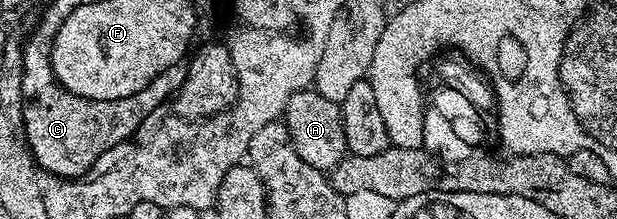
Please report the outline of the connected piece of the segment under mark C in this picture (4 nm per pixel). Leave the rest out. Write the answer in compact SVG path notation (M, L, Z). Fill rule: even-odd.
M36 27L30 30L31 38L27 41L27 46L23 49L23 129L27 132L27 137L25 135L26 144L29 146L32 156L35 158L35 163L40 170L45 171L48 169L51 173L56 173L56 178L59 179L79 179L84 176L90 170L93 163L97 163L97 159L101 159L101 155L105 151L109 151L113 147L122 145L124 143L130 142L131 136L139 129L139 124L144 120L145 122L150 118L153 110L160 108L164 103L163 100L170 98L174 94L177 88L176 78L171 78L171 75L164 75L161 77L155 77L143 88L141 91L137 91L133 95L129 95L125 99L113 99L112 101L87 101L83 97L73 95L68 89L64 89L62 85L59 84L59 80L56 79L54 73L51 72L51 55L49 49L43 46L43 39L41 36L41 31Z

